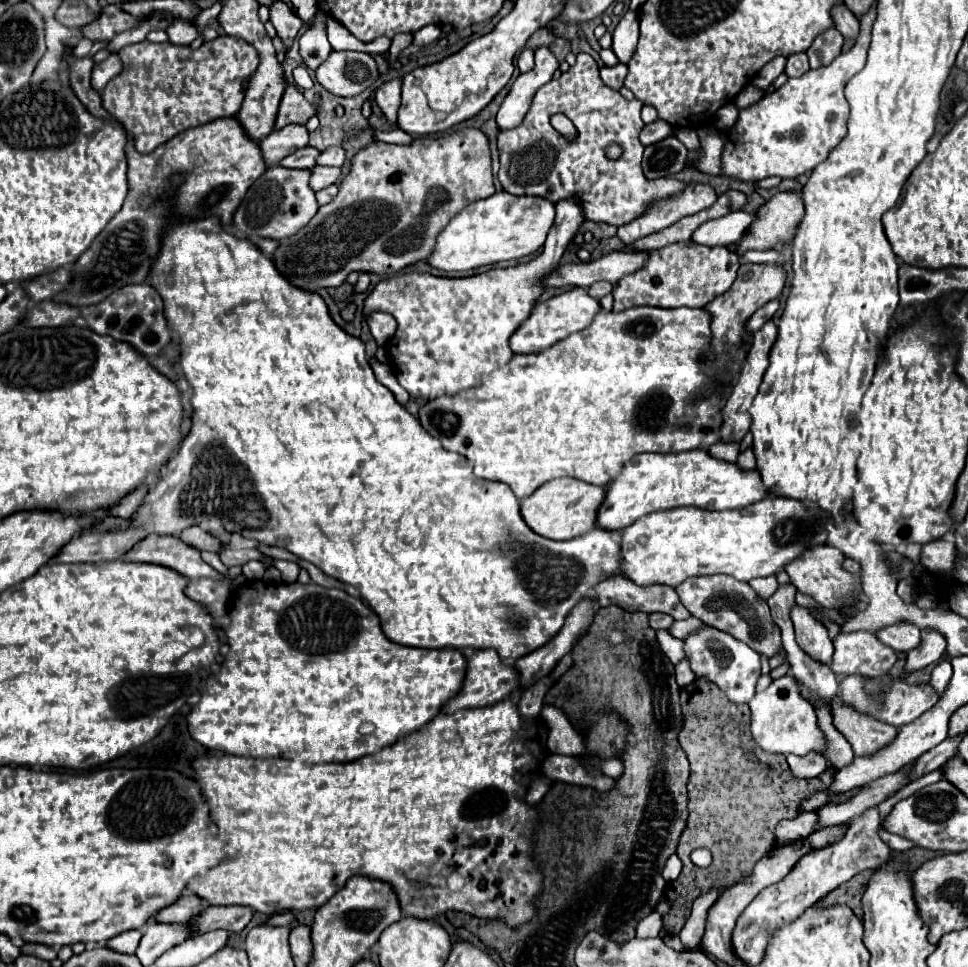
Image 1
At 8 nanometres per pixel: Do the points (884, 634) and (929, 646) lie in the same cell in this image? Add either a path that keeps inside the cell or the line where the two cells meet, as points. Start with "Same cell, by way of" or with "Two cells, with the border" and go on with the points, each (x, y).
Two cells, with the border (906, 653), (909, 652), (909, 650), (915, 648), (915, 646), (919, 645), (921, 639), (920, 629)

